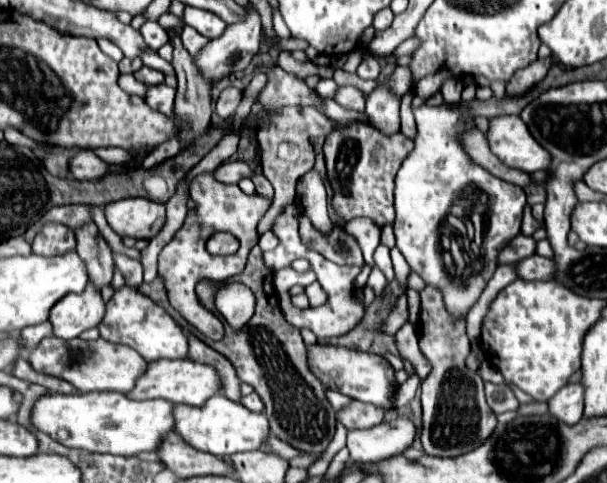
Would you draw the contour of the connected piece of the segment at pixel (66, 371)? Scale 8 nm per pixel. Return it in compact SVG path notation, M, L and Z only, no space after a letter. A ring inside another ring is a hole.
M46 337L38 343L38 347L32 353L28 355L28 361L36 371L64 379L72 383L80 393L90 393L90 391L130 393L136 381L146 373L146 367L148 367L148 363L134 349L126 345L110 343L106 339L84 341L76 337L70 341L60 341L54 337Z

